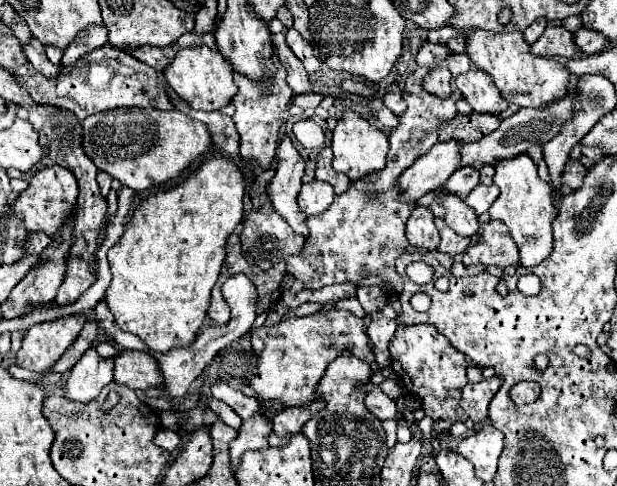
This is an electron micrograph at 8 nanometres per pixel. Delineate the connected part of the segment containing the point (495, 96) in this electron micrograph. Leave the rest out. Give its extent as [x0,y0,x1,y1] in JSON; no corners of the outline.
[456,69,508,113]

